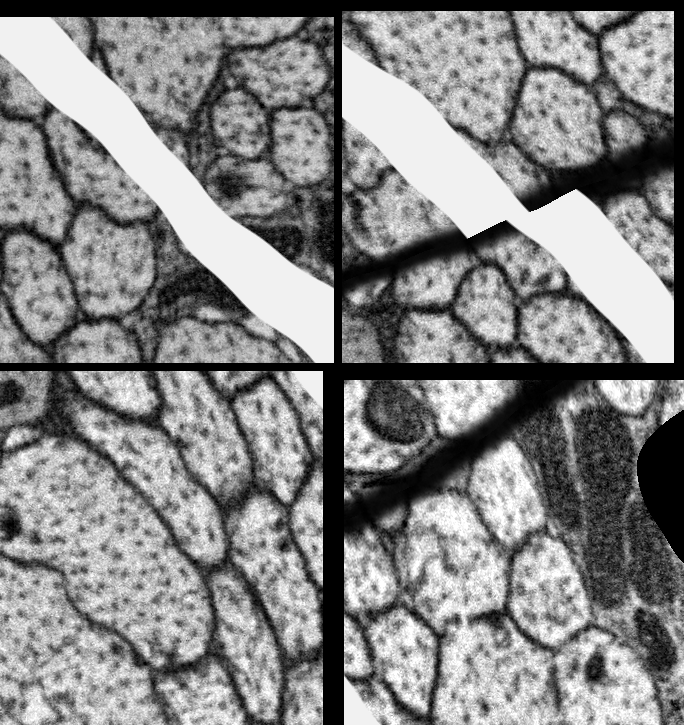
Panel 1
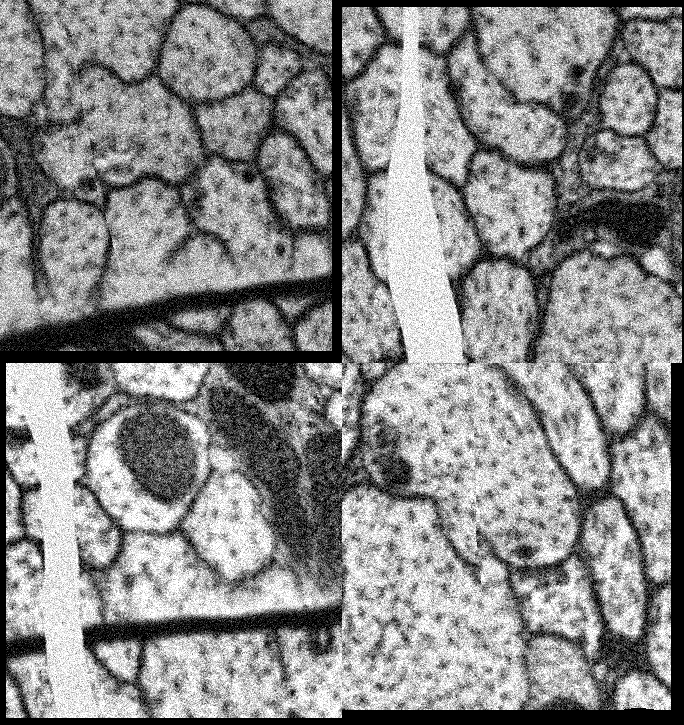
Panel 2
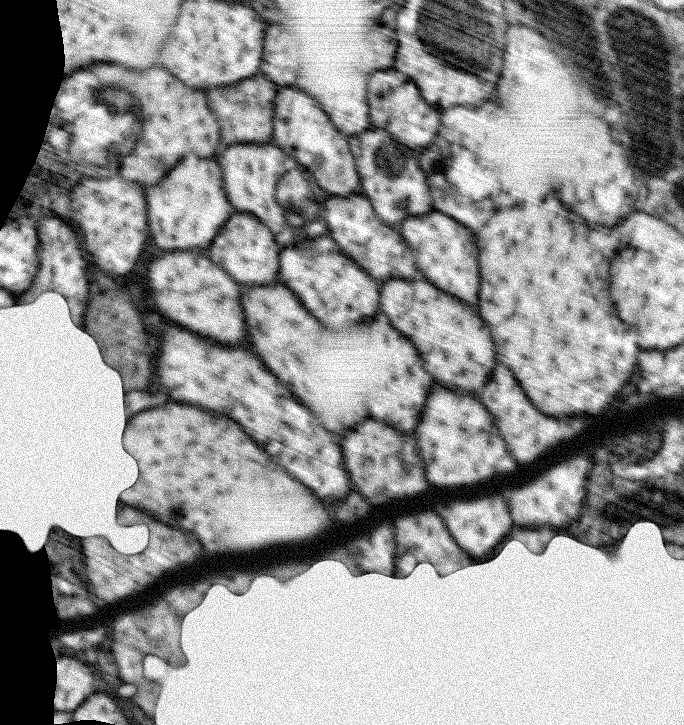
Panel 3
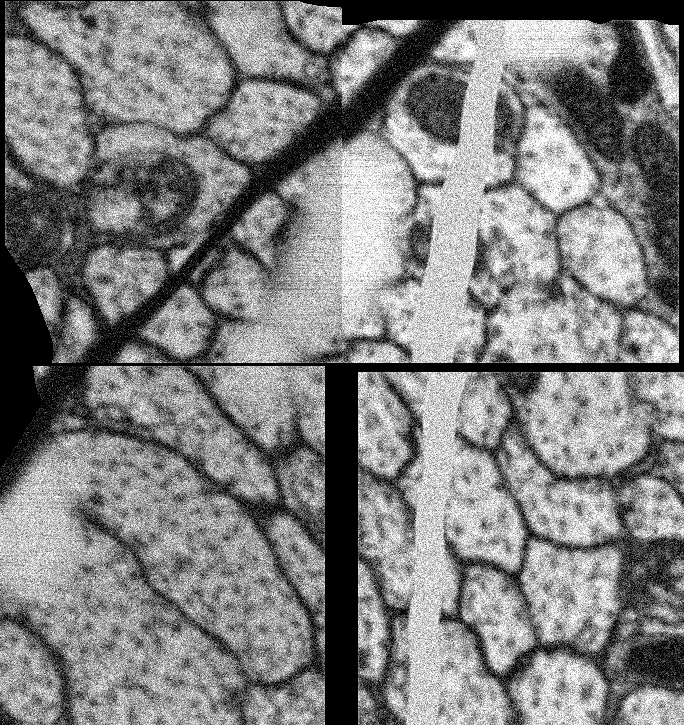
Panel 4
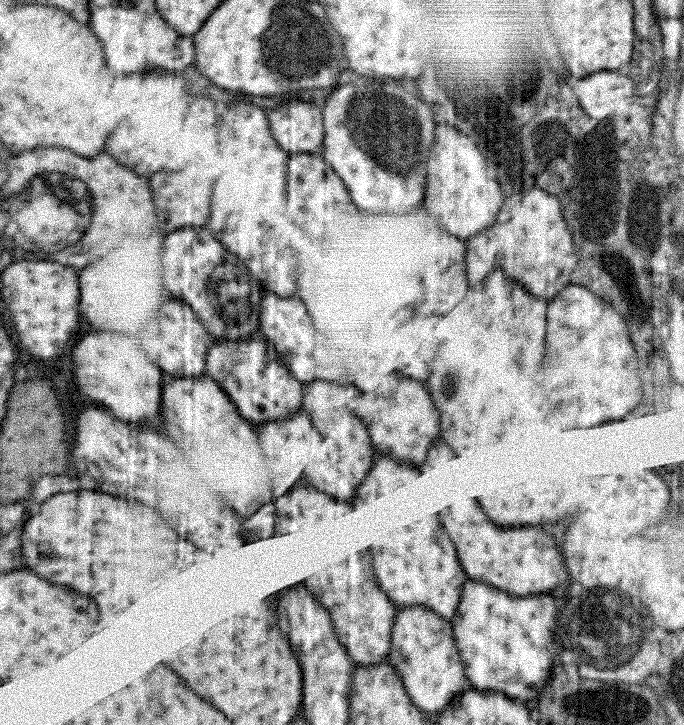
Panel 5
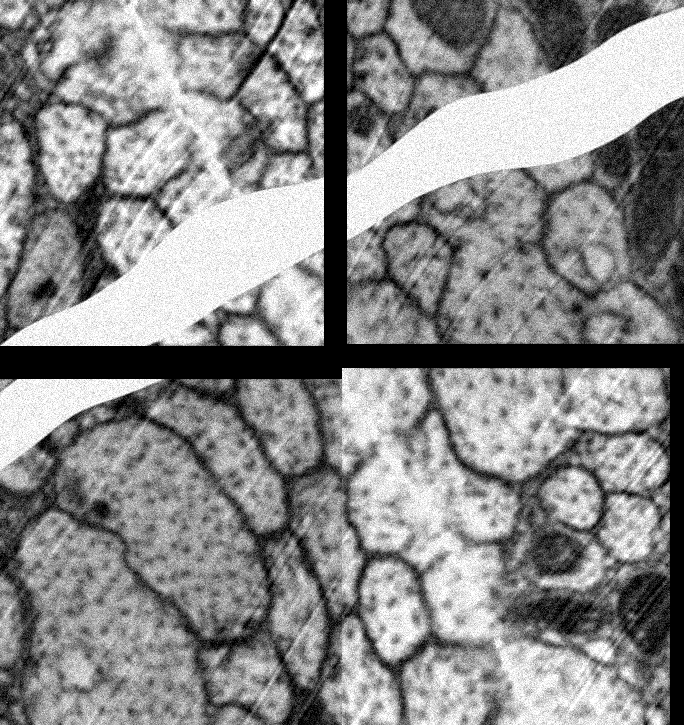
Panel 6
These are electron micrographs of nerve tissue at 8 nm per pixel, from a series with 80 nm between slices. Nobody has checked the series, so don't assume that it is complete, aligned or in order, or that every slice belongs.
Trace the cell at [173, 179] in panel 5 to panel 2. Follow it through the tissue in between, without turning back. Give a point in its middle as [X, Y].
[233, 129]

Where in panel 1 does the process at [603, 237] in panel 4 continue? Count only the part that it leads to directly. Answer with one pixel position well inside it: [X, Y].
[545, 577]

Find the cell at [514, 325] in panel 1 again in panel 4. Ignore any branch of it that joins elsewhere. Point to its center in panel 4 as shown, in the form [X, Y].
[241, 289]

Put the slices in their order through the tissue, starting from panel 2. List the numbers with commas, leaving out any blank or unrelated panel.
2, 1, 6, 3, 5, 4

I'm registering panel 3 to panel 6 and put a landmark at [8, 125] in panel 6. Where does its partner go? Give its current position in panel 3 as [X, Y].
[51, 213]

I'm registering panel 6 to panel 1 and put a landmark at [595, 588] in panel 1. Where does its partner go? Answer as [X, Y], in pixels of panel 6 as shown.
[637, 250]

